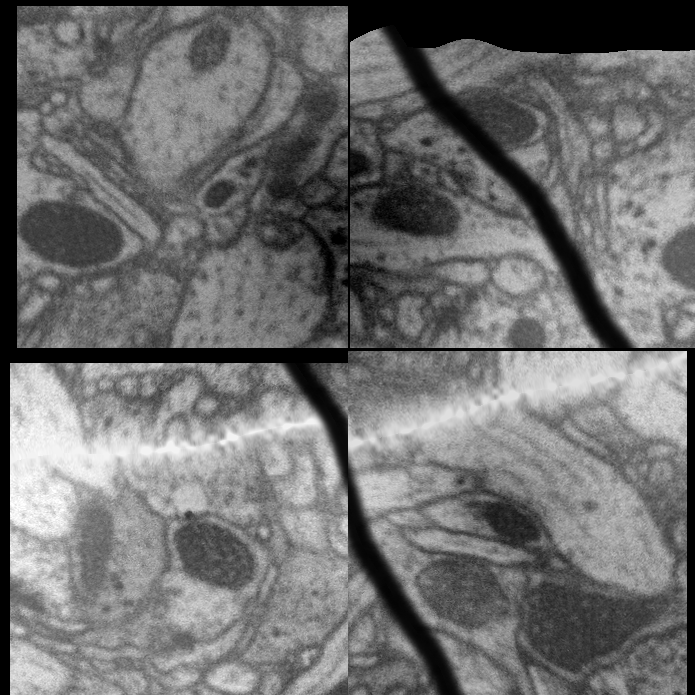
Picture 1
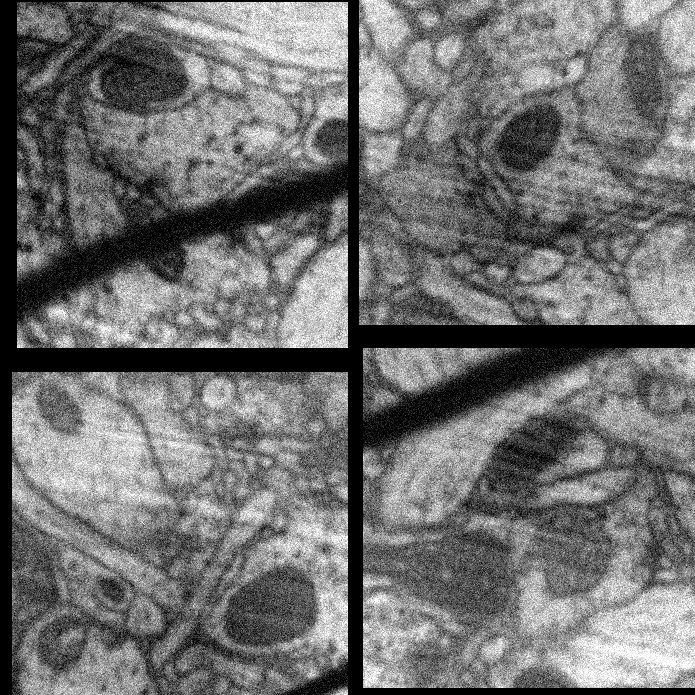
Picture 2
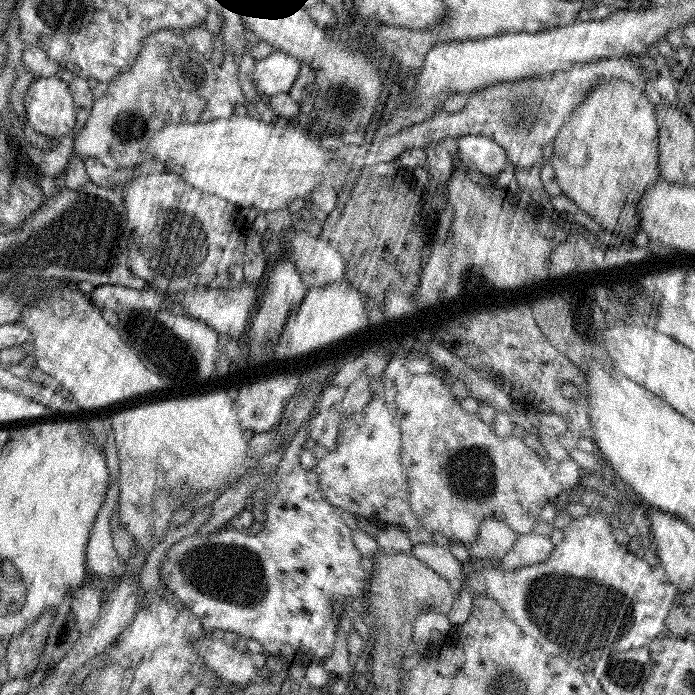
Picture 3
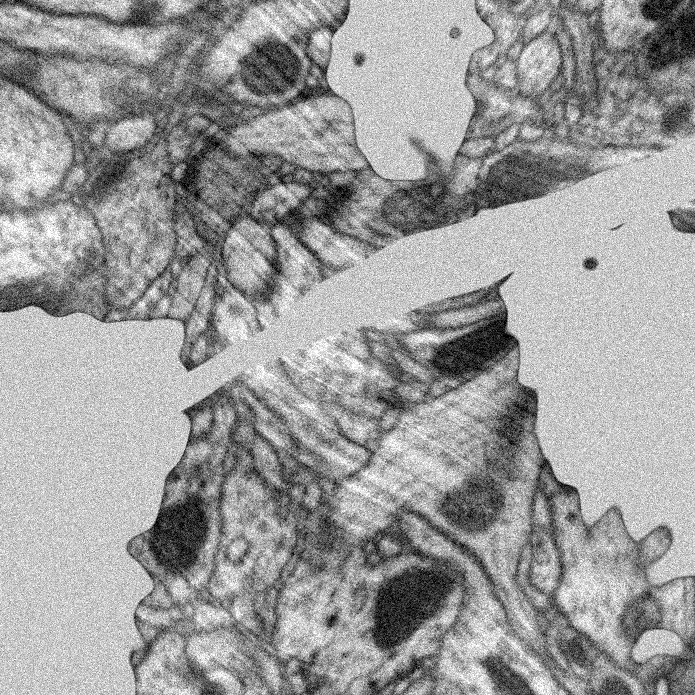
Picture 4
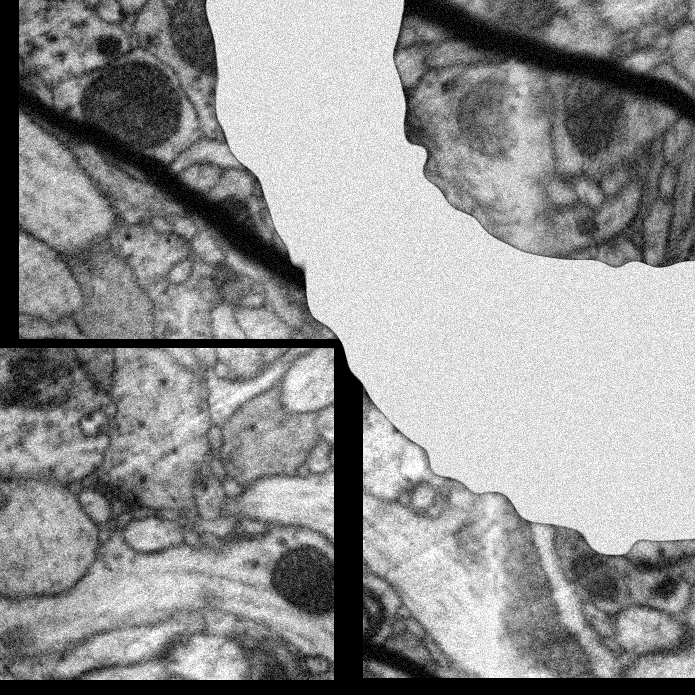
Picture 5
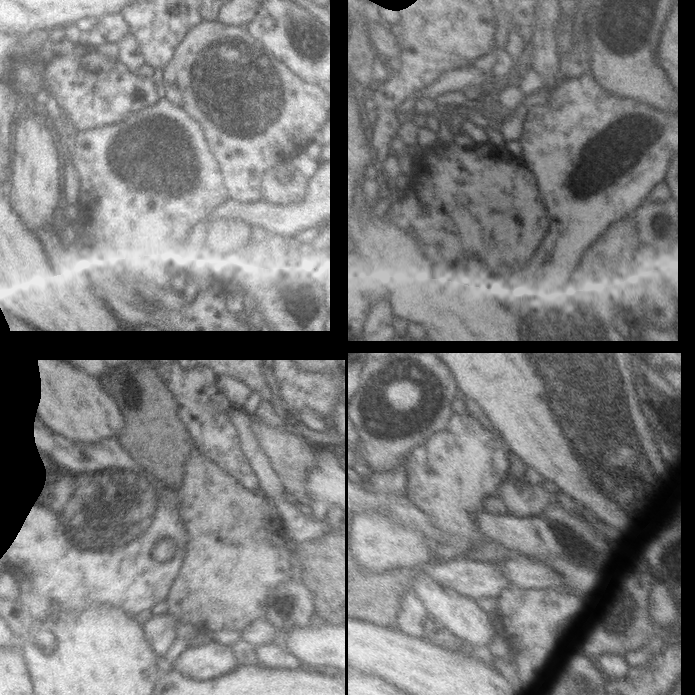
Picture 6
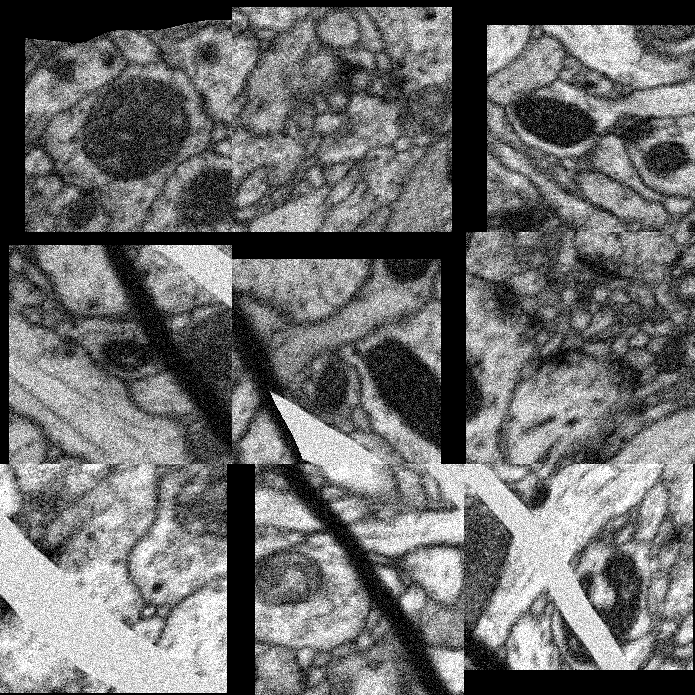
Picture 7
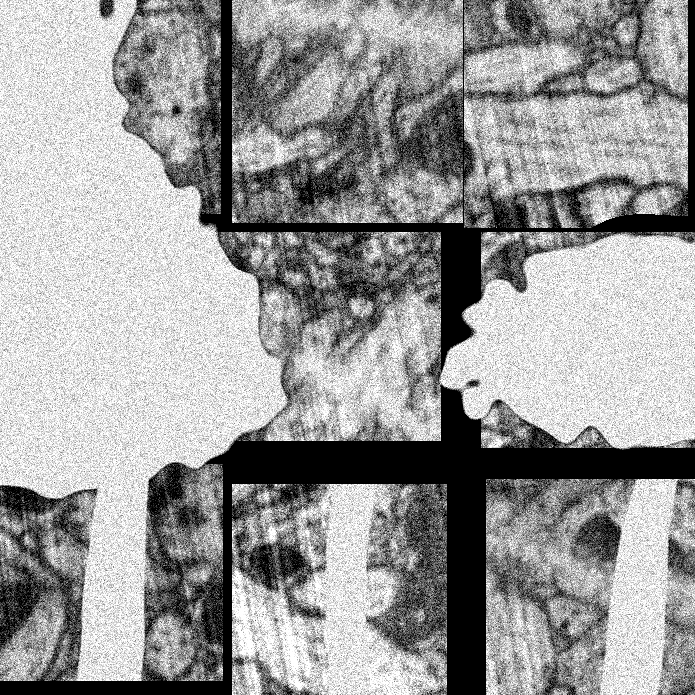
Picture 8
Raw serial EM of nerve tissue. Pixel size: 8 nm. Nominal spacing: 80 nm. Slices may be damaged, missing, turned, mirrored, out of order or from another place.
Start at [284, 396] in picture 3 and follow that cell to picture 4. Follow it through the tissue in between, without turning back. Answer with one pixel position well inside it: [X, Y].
[359, 427]

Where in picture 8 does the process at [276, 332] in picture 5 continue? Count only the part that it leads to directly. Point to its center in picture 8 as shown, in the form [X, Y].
[313, 98]

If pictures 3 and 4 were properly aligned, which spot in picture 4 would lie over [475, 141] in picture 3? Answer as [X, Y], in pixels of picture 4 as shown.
[141, 120]

